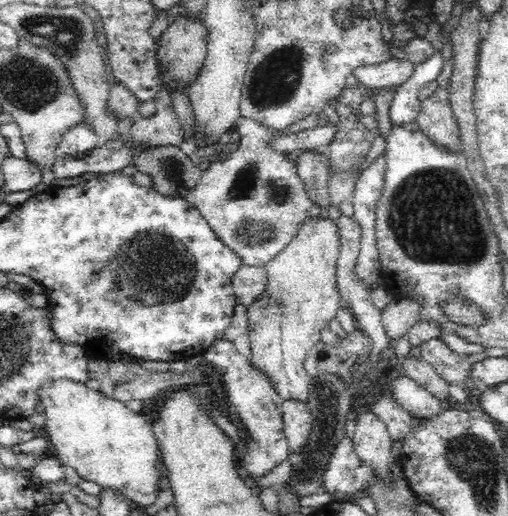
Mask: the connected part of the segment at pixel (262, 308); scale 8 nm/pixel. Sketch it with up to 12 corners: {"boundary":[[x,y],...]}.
{"boundary":[[306,218],[246,308],[250,363],[308,403],[342,307],[337,220]]}

